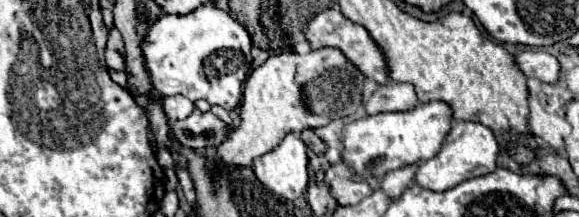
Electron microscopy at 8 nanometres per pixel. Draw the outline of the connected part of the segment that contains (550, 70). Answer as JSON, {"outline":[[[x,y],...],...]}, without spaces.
{"outline":[[[522,50],[514,56],[514,60],[526,78],[538,78],[540,82],[548,84],[554,84],[558,80],[560,64],[552,54],[544,50]]]}

